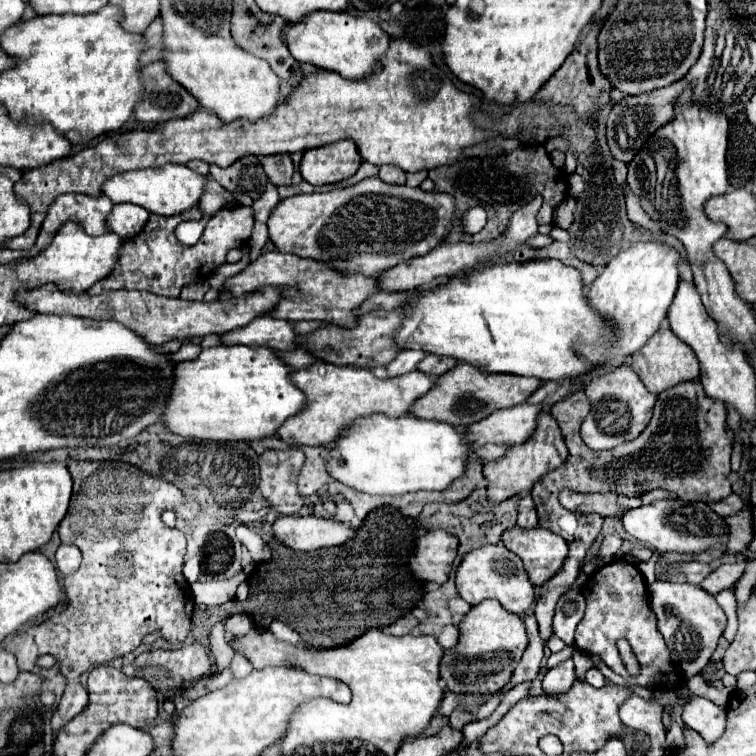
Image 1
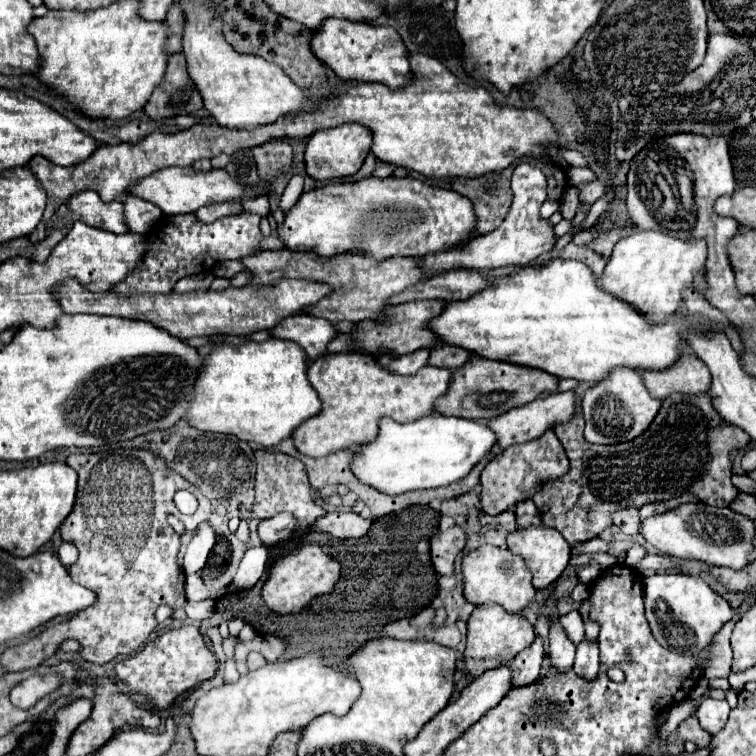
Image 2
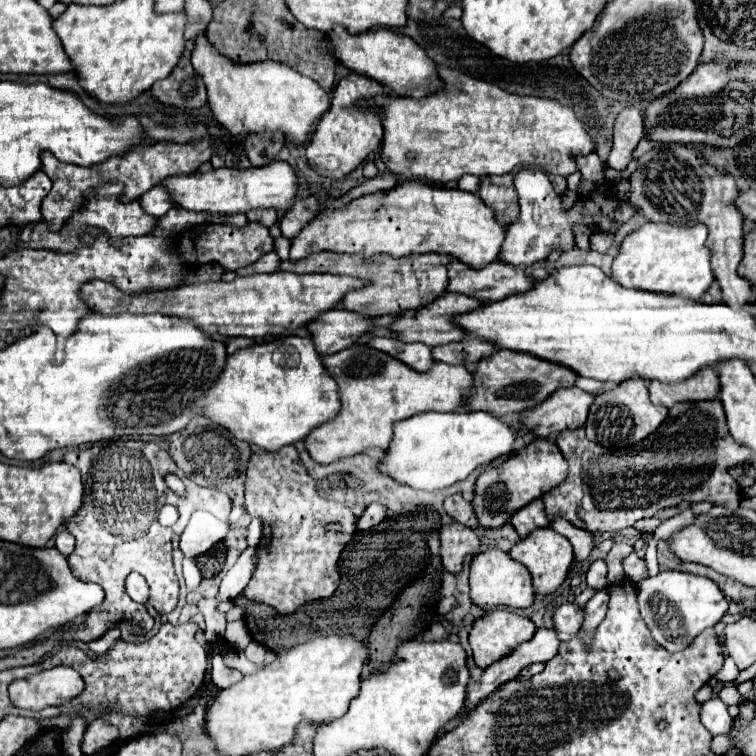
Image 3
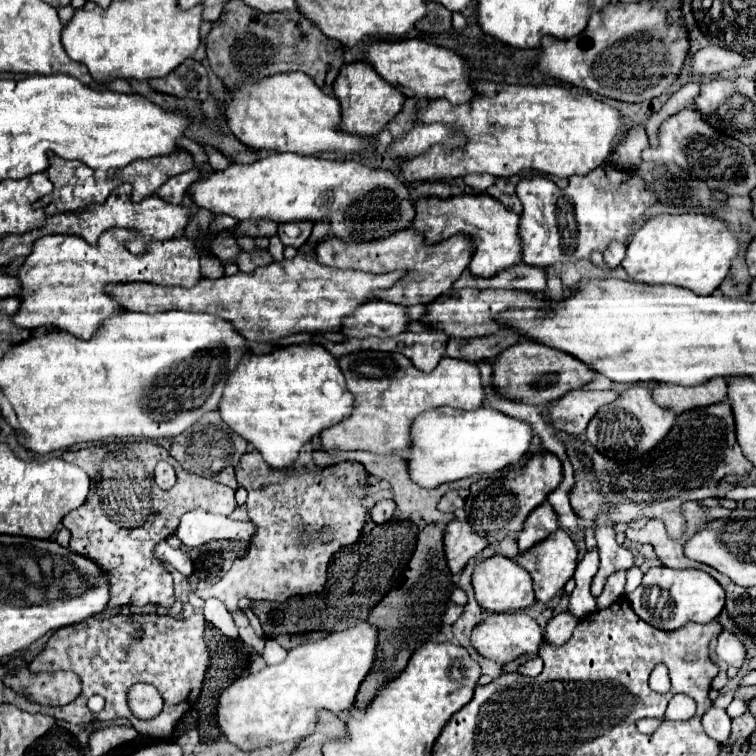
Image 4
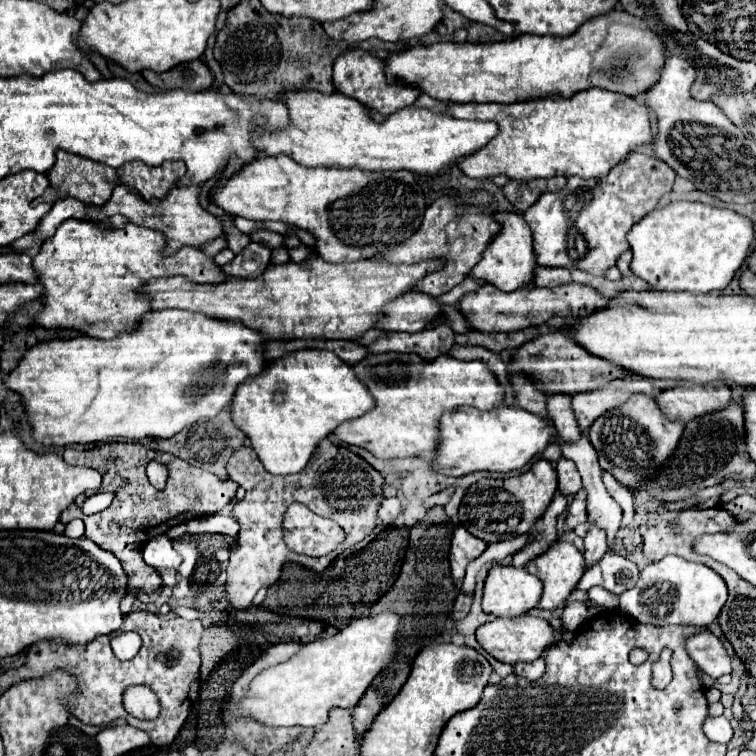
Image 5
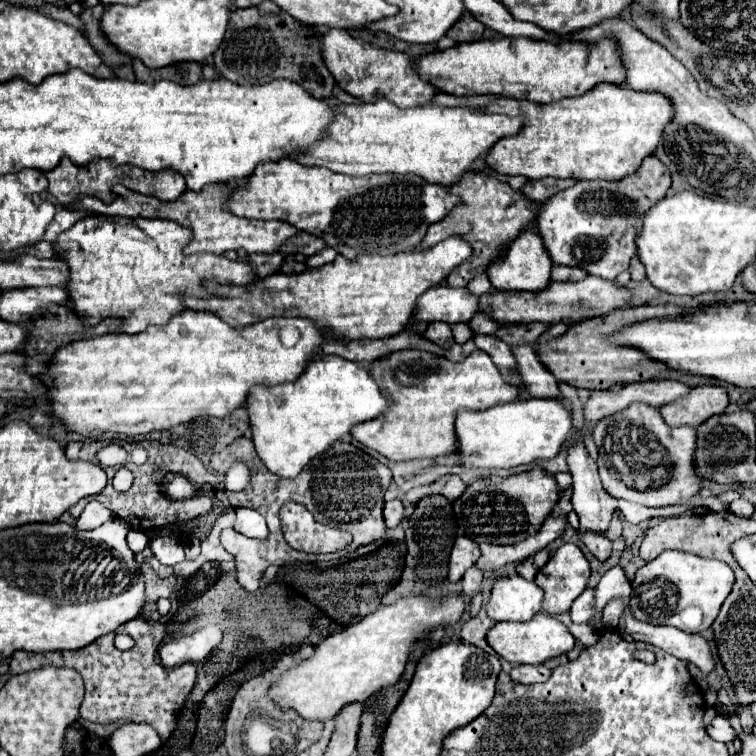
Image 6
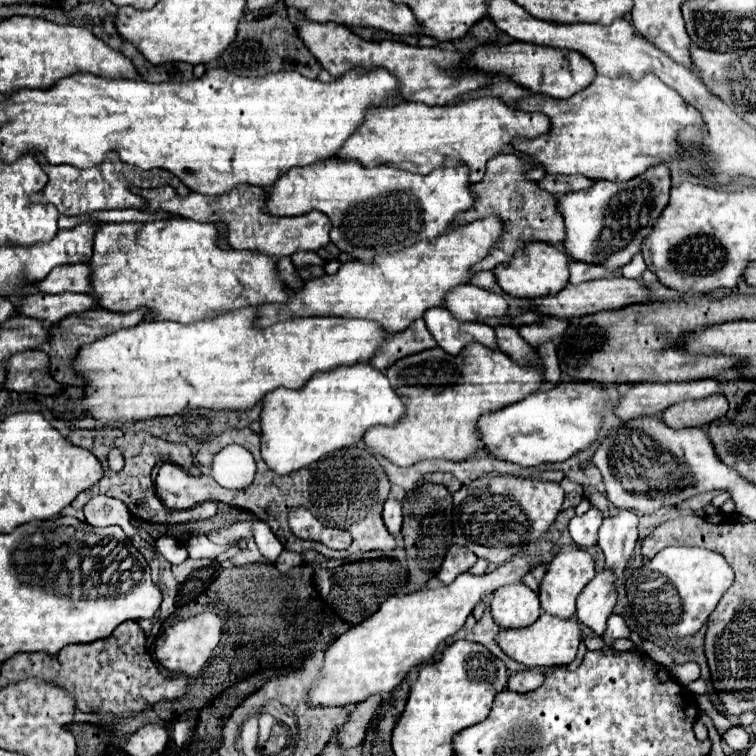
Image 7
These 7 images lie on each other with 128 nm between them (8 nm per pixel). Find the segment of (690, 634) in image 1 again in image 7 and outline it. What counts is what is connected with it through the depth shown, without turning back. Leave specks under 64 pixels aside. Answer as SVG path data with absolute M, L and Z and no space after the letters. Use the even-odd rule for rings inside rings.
M668 546L652 560L646 560L638 570L630 572L626 592L636 622L646 632L652 632L652 638L672 640L696 634L708 622L708 616L732 582L734 572L720 554L704 548Z

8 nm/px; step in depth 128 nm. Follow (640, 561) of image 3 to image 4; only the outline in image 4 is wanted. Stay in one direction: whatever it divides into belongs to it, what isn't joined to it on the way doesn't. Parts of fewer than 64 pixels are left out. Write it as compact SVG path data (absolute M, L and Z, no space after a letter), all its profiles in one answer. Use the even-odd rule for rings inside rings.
M602 512L600 518L596 520L598 524L598 532L596 532L596 540L598 540L598 552L600 552L600 568L592 580L592 596L600 596L606 578L618 570L628 570L634 566L634 556L628 548L618 546L616 538L614 538L614 528L608 522L608 514Z

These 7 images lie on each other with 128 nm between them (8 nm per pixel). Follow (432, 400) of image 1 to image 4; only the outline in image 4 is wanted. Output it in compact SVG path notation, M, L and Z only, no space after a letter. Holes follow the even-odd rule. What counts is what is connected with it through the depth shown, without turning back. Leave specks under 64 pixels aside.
M520 340L518 344L506 348L500 356L492 360L492 388L508 400L534 406L544 406L548 402L558 400L566 392L582 388L594 376L596 374L590 372L586 364L572 358L570 354L532 340Z

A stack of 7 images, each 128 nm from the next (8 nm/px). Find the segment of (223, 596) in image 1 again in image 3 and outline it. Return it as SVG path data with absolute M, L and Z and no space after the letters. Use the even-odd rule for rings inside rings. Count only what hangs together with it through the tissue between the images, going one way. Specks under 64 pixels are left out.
M184 558L184 580L186 580L186 588L190 590L190 592L194 592L196 588L198 588L198 584L200 584L200 570L198 570L198 566L196 566L196 562L194 560L188 560L188 558Z

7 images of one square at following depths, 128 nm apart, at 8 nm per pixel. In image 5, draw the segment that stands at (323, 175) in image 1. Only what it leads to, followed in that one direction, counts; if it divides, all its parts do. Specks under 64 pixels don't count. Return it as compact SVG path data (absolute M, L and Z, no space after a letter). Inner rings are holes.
M348 50L346 54L336 58L336 64L334 64L334 88L338 92L358 100L364 108L378 110L382 116L390 116L390 114L402 110L402 108L406 108L406 106L412 106L414 100L420 94L416 88L412 88L408 84L388 82L386 74L384 74L384 62L374 58L368 52L366 52L366 58L364 58L362 50Z

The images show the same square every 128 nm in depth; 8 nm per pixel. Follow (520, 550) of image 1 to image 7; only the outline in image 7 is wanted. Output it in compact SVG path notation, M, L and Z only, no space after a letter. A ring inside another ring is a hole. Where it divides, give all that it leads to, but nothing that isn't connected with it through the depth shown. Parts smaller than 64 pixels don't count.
M562 546L560 552L554 556L554 560L548 566L548 572L544 574L544 578L540 580L540 602L542 602L542 610L558 616L558 618L572 618L576 614L576 598L578 594L584 590L584 586L594 578L594 560L592 556L578 548L578 546Z

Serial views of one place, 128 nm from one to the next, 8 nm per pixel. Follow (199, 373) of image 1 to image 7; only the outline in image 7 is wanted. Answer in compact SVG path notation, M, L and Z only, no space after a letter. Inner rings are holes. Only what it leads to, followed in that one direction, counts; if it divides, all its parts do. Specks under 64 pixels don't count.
M352 364L318 372L300 390L276 388L262 398L262 458L276 474L290 474L336 448L358 444L366 428L394 424L402 414L404 404L392 390L388 378L370 364Z

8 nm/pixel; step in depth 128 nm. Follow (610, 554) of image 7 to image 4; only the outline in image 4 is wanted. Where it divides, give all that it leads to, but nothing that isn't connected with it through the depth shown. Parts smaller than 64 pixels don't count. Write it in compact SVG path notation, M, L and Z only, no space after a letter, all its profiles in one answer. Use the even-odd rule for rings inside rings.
M724 630L718 636L718 646L716 646L712 658L720 666L736 666L736 668L740 668L744 658L746 658L746 646L744 646L744 642L740 642L736 638L736 634Z

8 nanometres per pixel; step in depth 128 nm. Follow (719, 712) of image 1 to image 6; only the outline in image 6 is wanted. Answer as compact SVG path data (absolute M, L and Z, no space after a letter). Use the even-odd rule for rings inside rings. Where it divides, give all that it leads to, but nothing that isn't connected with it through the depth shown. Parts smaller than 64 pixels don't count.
M720 714L706 726L706 732L708 732L708 736L710 736L712 740L724 742L724 744L734 742L734 738L736 738L736 732L734 732L734 728L730 726L728 718L724 718L724 716L720 716Z

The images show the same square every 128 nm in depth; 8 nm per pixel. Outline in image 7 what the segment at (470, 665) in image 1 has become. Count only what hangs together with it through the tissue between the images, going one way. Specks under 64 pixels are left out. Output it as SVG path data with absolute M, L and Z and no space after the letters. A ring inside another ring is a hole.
M542 614L532 626L528 628L510 628L510 630L500 630L496 636L496 644L500 650L514 658L516 662L528 666L528 668L552 668L552 666L568 666L578 652L578 644L582 640L578 622L574 620L562 620L552 614Z

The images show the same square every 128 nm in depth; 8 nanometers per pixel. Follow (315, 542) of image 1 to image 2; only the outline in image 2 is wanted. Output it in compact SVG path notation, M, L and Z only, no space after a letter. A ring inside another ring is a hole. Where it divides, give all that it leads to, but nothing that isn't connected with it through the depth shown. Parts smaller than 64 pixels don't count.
M332 510L318 518L308 532L326 532L332 538L348 540L348 538L360 538L368 532L372 520L364 520L362 516L350 512L350 510ZM276 514L268 520L262 520L258 526L258 536L262 540L262 544L266 546L274 546L282 540L288 538L288 534L298 532L298 520L292 514Z

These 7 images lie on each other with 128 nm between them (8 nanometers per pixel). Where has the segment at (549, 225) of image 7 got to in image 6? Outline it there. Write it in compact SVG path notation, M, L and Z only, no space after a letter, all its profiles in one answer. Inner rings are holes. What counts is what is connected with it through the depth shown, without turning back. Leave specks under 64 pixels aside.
M468 172L458 180L452 188L452 194L460 198L460 204L456 204L448 216L436 224L430 224L424 240L418 244L416 250L428 250L434 244L450 238L450 236L462 236L472 246L470 260L464 260L446 280L444 284L452 288L466 286L474 276L486 272L486 266L490 260L502 254L502 248L508 244L508 240L514 240L522 230L536 228L536 204L530 202L522 192L514 192L508 184L498 182L496 178L488 178L484 172Z

